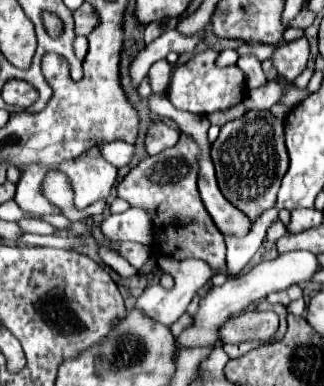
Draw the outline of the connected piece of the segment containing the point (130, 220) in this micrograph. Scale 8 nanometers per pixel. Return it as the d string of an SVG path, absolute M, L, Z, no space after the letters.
M131 207L121 215L107 215L101 223L101 231L109 241L137 241L143 245L155 243L155 225L147 217L147 211Z

